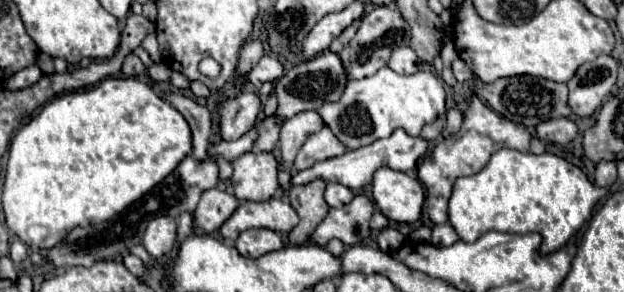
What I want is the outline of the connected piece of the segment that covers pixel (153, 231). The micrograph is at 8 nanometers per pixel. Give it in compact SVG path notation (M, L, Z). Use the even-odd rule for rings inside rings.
M161 215L149 221L143 235L143 245L153 259L161 259L175 247L177 239L177 221L169 215Z

